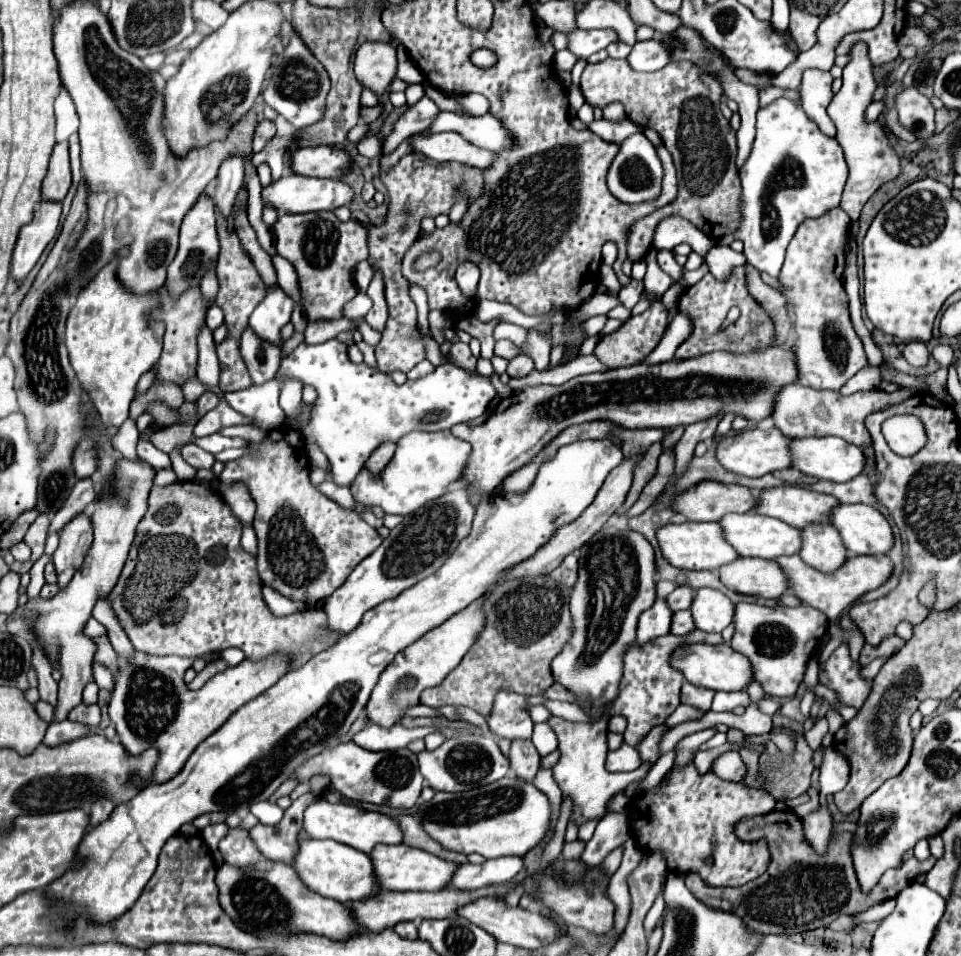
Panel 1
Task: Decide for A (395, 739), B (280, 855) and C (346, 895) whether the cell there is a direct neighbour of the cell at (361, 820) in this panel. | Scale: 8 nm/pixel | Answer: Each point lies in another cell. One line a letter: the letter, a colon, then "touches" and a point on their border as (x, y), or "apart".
A: apart
B: touches (303, 812)
C: touches (339, 843)

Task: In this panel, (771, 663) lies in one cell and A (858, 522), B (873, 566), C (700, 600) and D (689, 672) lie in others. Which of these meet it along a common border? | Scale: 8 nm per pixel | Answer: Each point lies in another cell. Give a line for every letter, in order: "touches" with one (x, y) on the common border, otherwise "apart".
A: apart
B: touches (817, 609)
C: touches (734, 612)
D: touches (743, 655)

